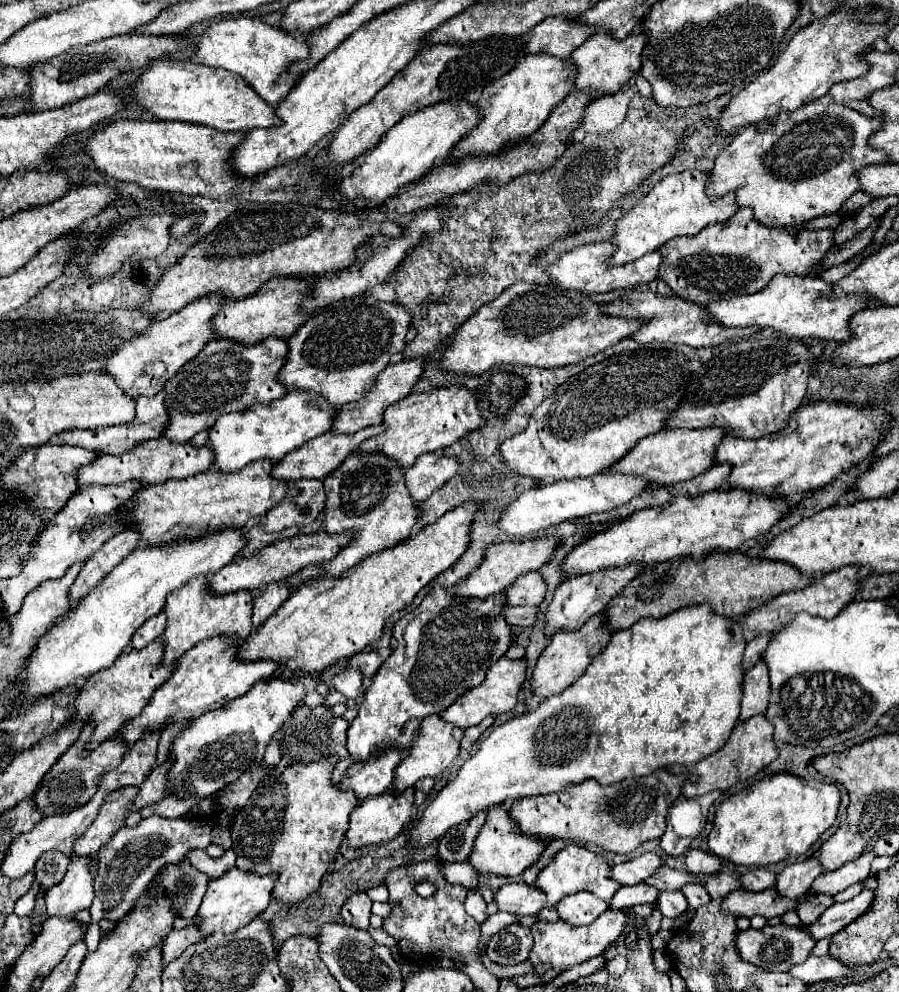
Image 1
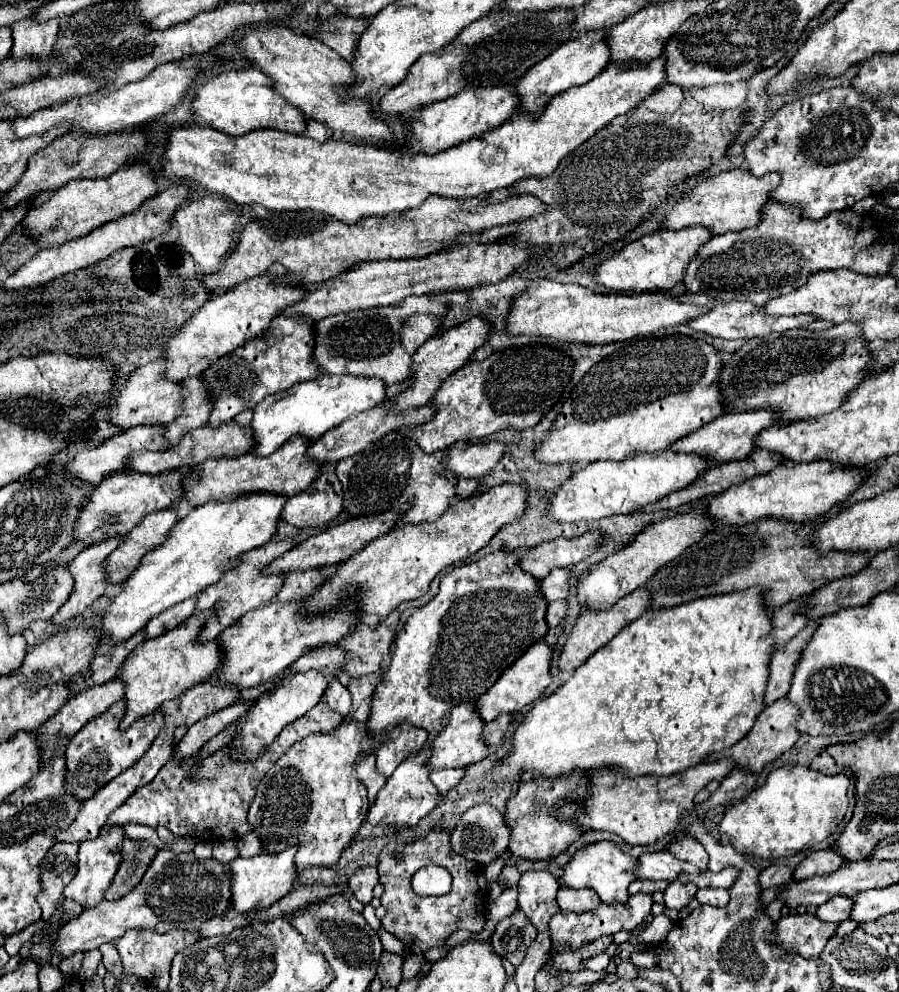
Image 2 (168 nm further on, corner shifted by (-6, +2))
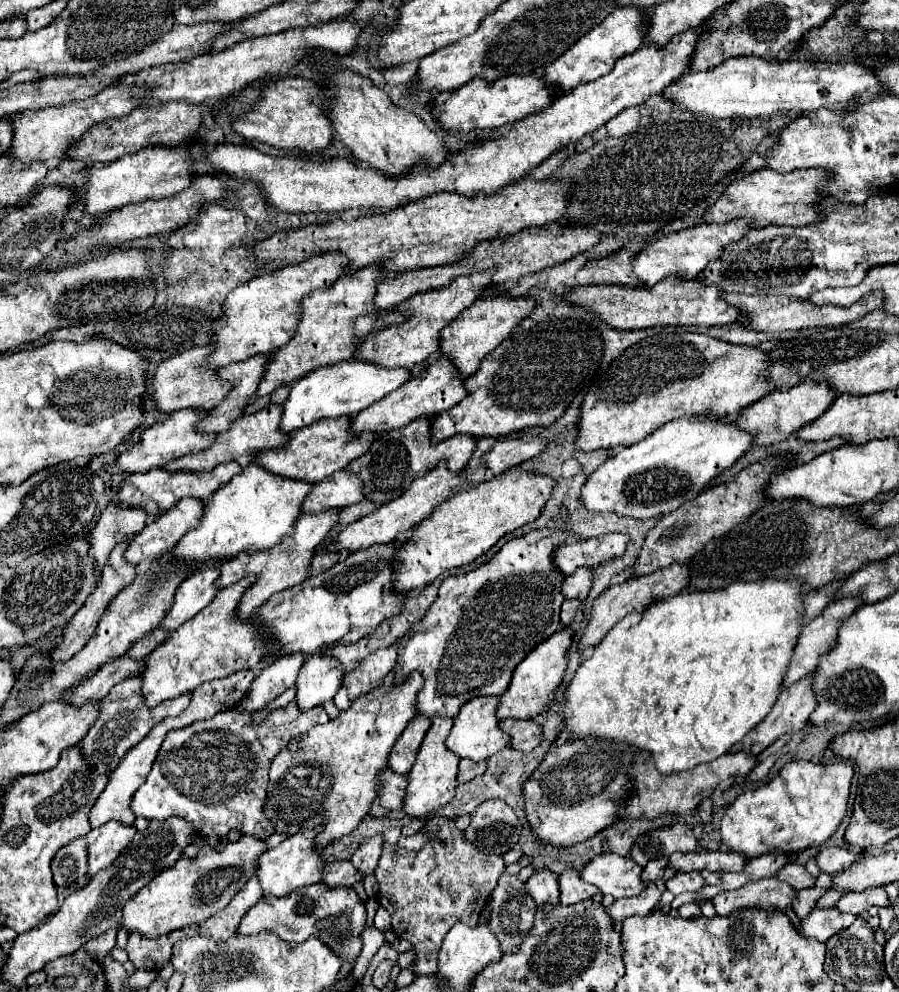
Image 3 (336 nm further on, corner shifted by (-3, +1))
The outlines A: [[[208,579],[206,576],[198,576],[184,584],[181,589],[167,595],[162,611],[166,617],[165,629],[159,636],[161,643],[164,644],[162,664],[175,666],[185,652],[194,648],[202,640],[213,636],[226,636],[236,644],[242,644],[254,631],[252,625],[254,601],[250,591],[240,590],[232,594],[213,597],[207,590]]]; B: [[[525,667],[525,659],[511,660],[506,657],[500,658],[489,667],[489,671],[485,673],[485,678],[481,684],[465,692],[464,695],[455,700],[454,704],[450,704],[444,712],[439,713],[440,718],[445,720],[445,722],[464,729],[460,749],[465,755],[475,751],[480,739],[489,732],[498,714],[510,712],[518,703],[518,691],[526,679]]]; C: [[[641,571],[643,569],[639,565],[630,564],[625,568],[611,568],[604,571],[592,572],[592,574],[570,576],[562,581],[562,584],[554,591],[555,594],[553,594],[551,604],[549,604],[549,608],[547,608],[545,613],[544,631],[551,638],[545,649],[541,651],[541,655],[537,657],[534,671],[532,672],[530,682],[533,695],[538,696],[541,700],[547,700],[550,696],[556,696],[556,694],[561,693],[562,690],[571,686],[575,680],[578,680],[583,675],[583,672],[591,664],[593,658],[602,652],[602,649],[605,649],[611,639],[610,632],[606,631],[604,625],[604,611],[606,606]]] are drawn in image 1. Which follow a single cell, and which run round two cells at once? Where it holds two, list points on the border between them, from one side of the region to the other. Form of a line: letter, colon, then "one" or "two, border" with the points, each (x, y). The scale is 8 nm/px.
A: one
B: two, border (494, 717), (490, 714), (481, 721), (464, 729)
C: two, border (603, 613), (589, 617), (576, 629), (561, 629), (550, 635)

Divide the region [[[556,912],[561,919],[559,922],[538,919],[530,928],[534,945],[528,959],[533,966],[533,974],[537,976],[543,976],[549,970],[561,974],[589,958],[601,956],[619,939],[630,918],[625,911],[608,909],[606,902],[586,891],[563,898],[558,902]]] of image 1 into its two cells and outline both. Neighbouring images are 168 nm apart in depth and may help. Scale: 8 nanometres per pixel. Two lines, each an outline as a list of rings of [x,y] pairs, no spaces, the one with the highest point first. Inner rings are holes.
[[[577,892],[563,898],[556,906],[560,921],[571,926],[586,926],[592,924],[607,908],[607,903],[591,892]]]
[[[606,908],[597,920],[586,926],[575,927],[562,921],[553,923],[538,919],[530,928],[534,945],[528,959],[533,966],[533,974],[543,976],[549,970],[555,970],[561,974],[571,970],[577,964],[587,962],[589,958],[601,956],[622,935],[629,918],[630,915],[625,911]]]

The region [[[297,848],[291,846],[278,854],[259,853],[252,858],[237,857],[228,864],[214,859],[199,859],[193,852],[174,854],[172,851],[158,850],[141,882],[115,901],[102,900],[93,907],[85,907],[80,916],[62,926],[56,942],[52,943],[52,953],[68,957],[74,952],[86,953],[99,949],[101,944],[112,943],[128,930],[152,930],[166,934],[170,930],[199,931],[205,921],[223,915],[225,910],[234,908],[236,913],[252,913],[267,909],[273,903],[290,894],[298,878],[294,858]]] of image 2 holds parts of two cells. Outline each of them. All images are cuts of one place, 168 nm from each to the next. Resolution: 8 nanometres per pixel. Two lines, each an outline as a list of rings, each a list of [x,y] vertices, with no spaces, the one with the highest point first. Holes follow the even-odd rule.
[[[291,846],[278,854],[259,853],[259,855],[252,858],[237,857],[232,862],[226,864],[229,876],[232,877],[231,908],[236,909],[236,913],[240,914],[252,913],[257,910],[267,909],[273,903],[278,902],[281,898],[290,894],[298,878],[298,871],[296,870],[294,861],[296,851],[297,848]]]
[[[160,849],[156,851],[155,858],[141,882],[131,892],[115,901],[104,899],[93,907],[85,907],[80,916],[62,926],[56,942],[52,943],[52,953],[63,958],[73,955],[74,952],[96,950],[101,944],[112,943],[121,938],[128,930],[152,930],[158,934],[166,934],[170,930],[199,931],[205,921],[223,915],[225,910],[231,908],[231,897],[232,877],[229,876],[225,863],[214,859],[199,859],[193,852],[174,854],[172,851]]]

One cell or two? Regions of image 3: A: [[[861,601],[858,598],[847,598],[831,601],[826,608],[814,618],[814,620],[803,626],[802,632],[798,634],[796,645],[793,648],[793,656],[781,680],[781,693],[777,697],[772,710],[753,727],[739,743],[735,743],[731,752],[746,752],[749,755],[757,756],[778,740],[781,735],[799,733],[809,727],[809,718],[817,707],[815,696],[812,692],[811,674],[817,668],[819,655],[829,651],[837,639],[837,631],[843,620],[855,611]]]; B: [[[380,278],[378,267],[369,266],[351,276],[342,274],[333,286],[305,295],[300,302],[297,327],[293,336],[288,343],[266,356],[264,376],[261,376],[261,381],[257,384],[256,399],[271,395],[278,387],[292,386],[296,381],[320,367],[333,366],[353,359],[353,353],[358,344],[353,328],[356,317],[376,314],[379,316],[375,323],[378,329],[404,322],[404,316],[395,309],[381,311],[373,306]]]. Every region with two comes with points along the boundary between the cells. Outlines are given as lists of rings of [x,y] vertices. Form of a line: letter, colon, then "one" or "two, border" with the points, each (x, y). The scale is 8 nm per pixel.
A: two, border (810, 675), (804, 676), (798, 682), (794, 682), (787, 687), (782, 687)
B: one

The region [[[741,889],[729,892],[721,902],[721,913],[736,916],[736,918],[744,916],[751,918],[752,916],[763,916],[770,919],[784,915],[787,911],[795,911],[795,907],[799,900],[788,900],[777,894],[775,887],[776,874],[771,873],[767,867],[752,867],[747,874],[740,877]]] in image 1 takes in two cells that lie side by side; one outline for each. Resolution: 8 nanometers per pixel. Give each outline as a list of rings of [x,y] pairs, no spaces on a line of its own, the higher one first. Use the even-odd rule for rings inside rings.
[[[752,867],[740,877],[740,881],[744,890],[759,892],[775,887],[776,874],[771,873],[767,867]]]
[[[775,888],[753,892],[749,890],[736,889],[729,892],[721,902],[721,913],[751,918],[752,916],[763,916],[770,919],[784,915],[787,911],[795,911],[799,900],[788,900],[777,894]]]

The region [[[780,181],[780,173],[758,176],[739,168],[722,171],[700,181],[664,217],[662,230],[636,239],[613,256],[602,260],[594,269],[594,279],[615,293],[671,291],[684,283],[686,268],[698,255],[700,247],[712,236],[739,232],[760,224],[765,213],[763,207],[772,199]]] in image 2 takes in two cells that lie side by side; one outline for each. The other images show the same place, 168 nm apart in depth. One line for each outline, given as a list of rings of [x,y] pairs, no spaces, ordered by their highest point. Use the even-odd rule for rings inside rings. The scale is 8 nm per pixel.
[[[747,169],[722,171],[716,176],[700,181],[690,192],[685,194],[662,222],[666,230],[683,230],[690,227],[711,229],[712,234],[739,232],[760,224],[764,218],[763,207],[770,202],[774,190],[782,177],[780,173],[770,172],[758,176],[748,173]]]
[[[690,227],[683,230],[658,230],[628,243],[594,269],[594,279],[615,293],[669,292],[684,283],[685,271],[700,247],[712,238],[711,229]]]

